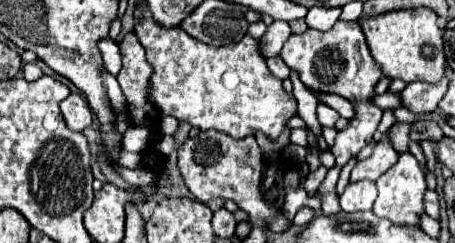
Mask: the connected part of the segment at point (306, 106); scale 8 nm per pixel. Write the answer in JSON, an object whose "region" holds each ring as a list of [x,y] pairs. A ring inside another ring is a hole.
{"region":[[[296,71],[290,73],[290,81],[294,83],[294,91],[292,91],[292,93],[294,93],[296,101],[298,101],[298,115],[306,121],[306,125],[308,125],[316,135],[320,135],[320,133],[322,133],[322,125],[318,123],[318,117],[316,117],[318,99],[306,89],[304,83],[300,83]]]}

